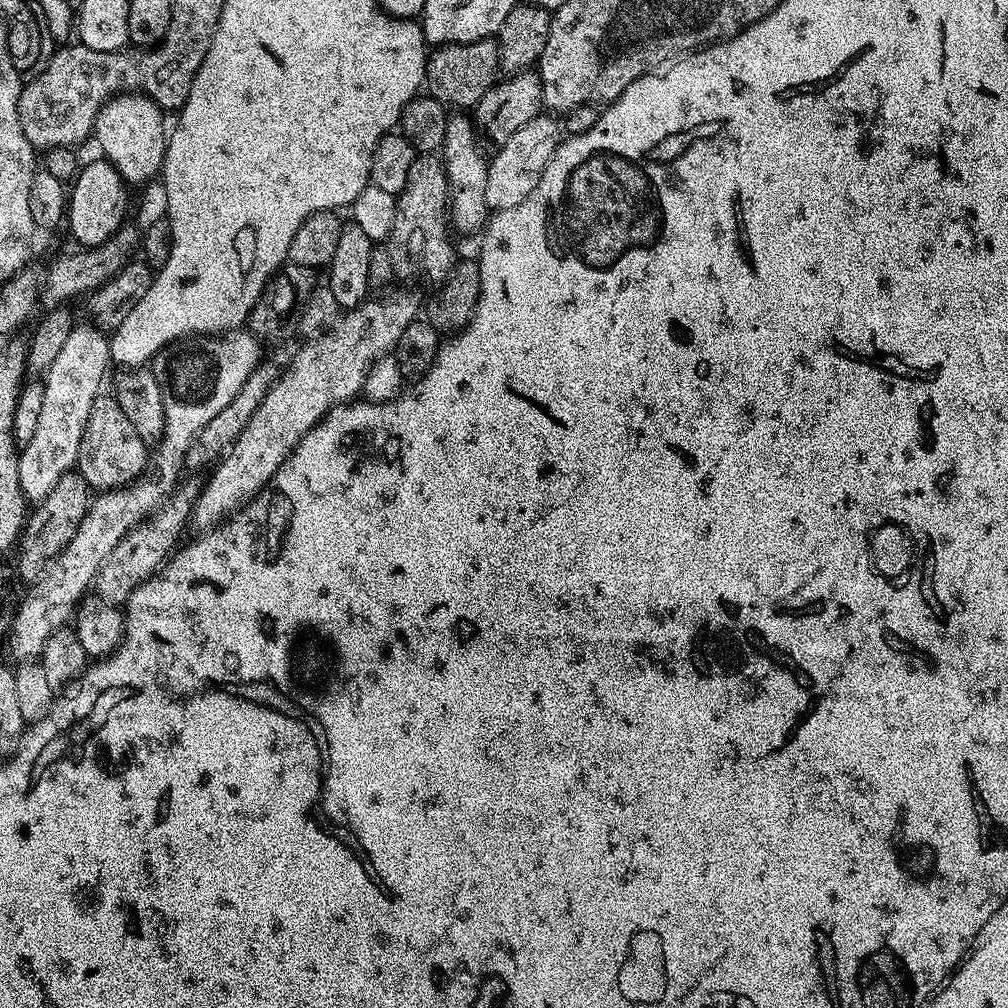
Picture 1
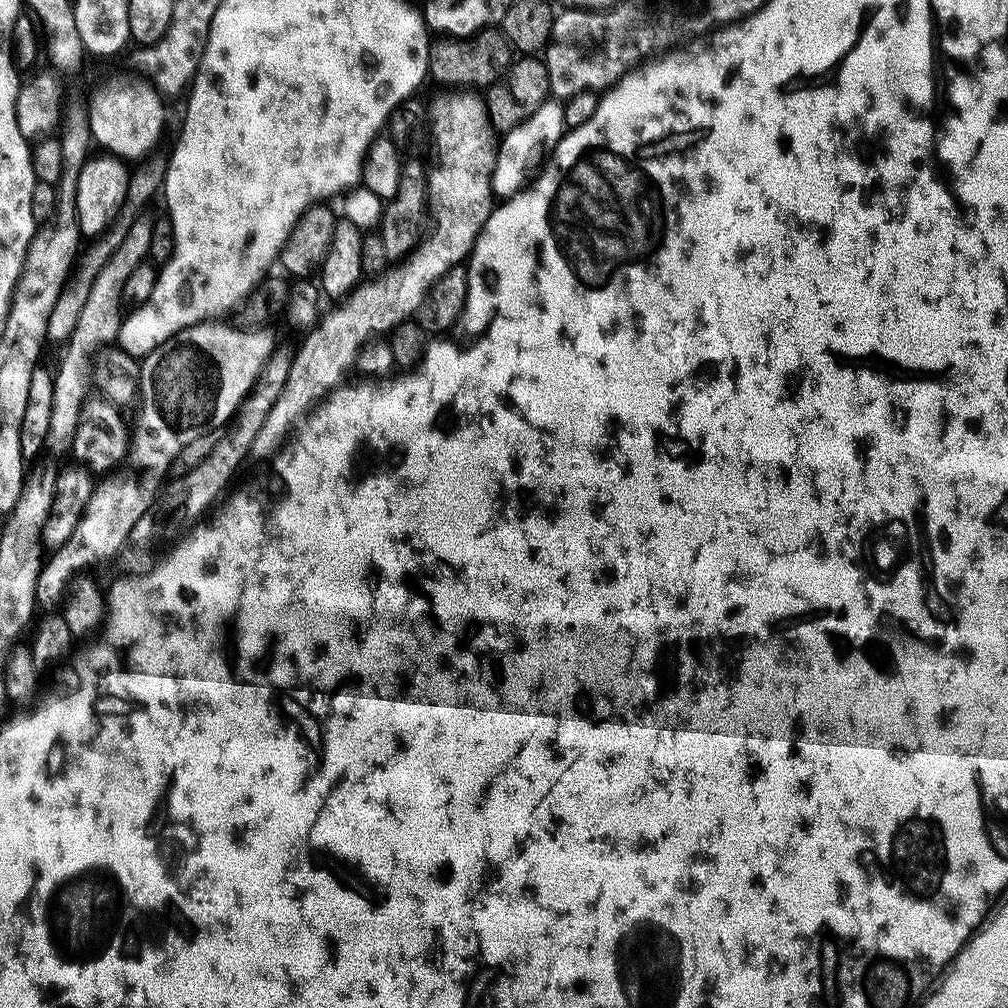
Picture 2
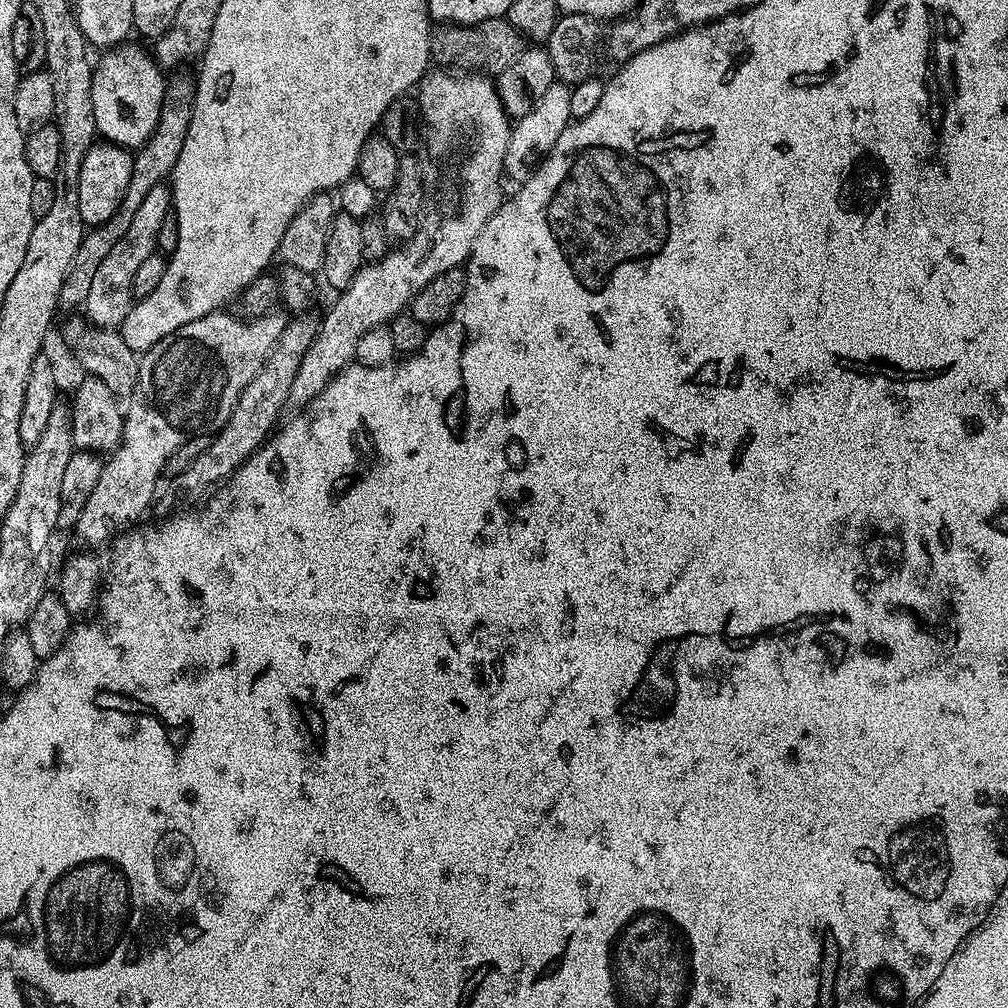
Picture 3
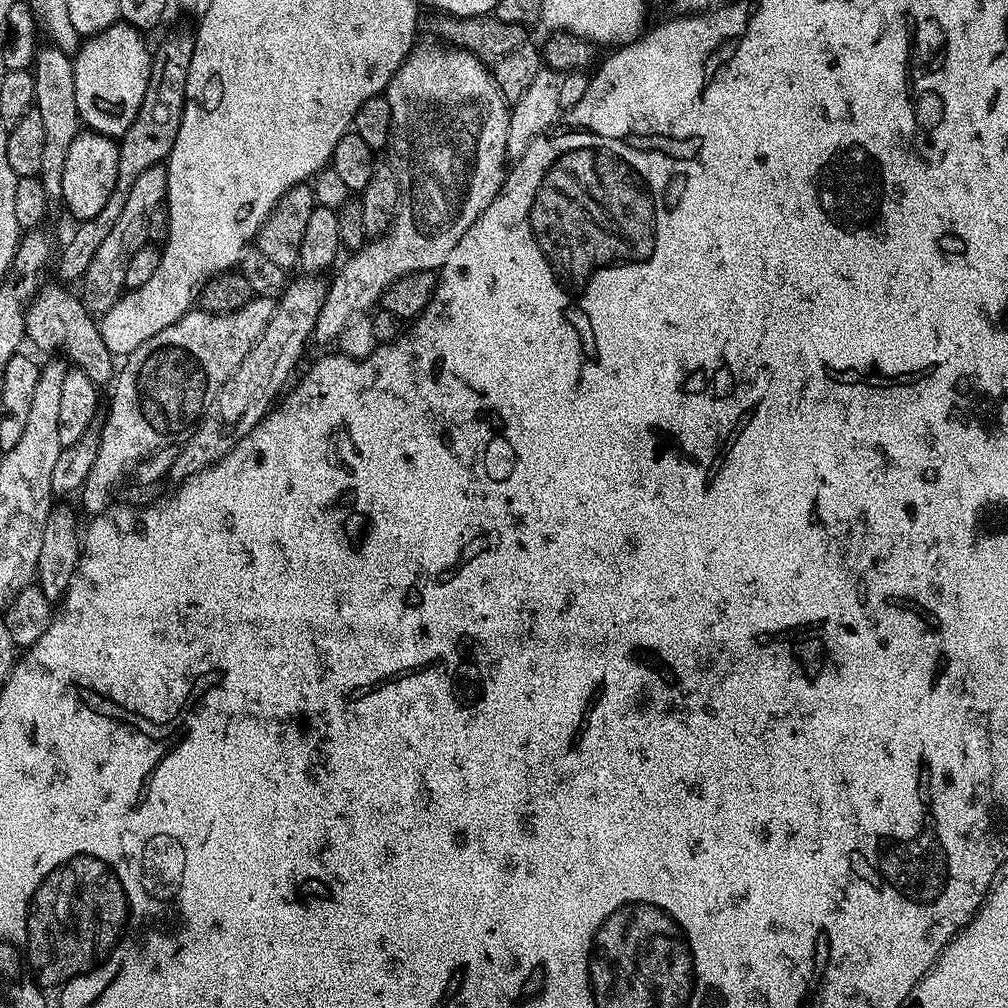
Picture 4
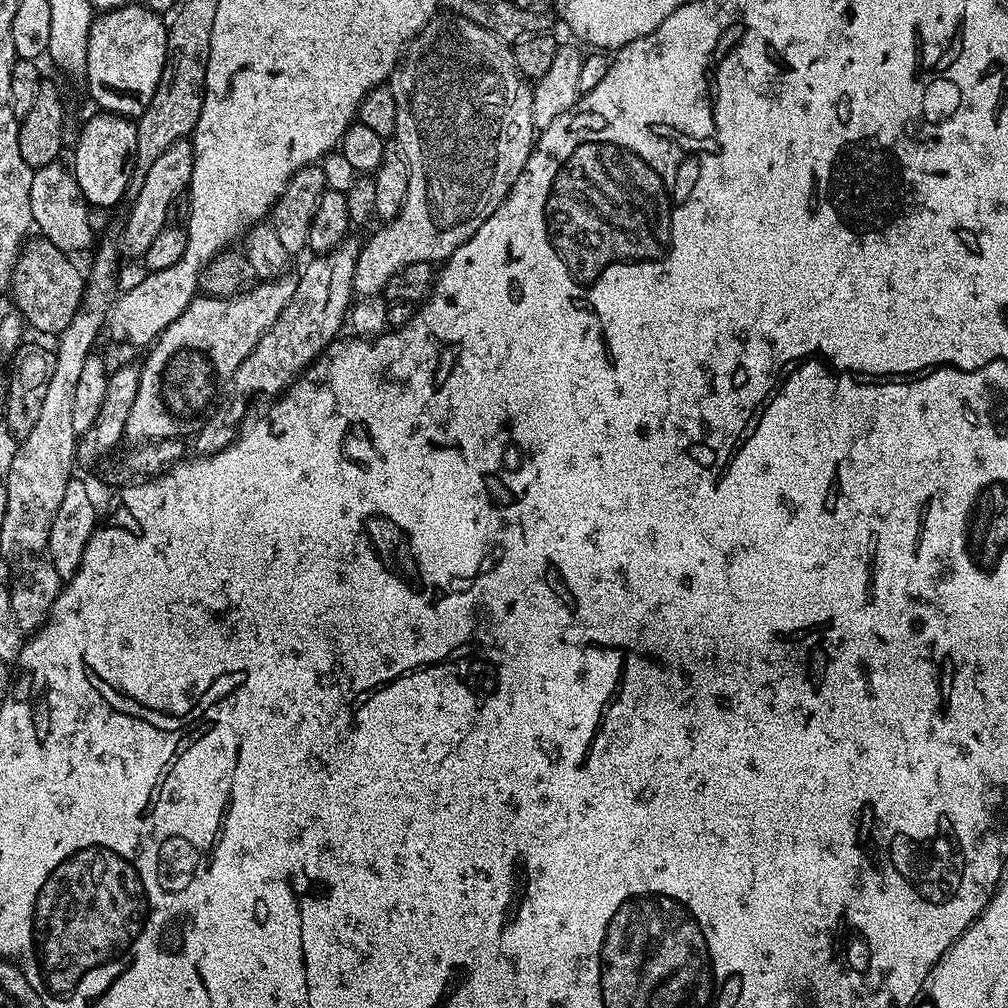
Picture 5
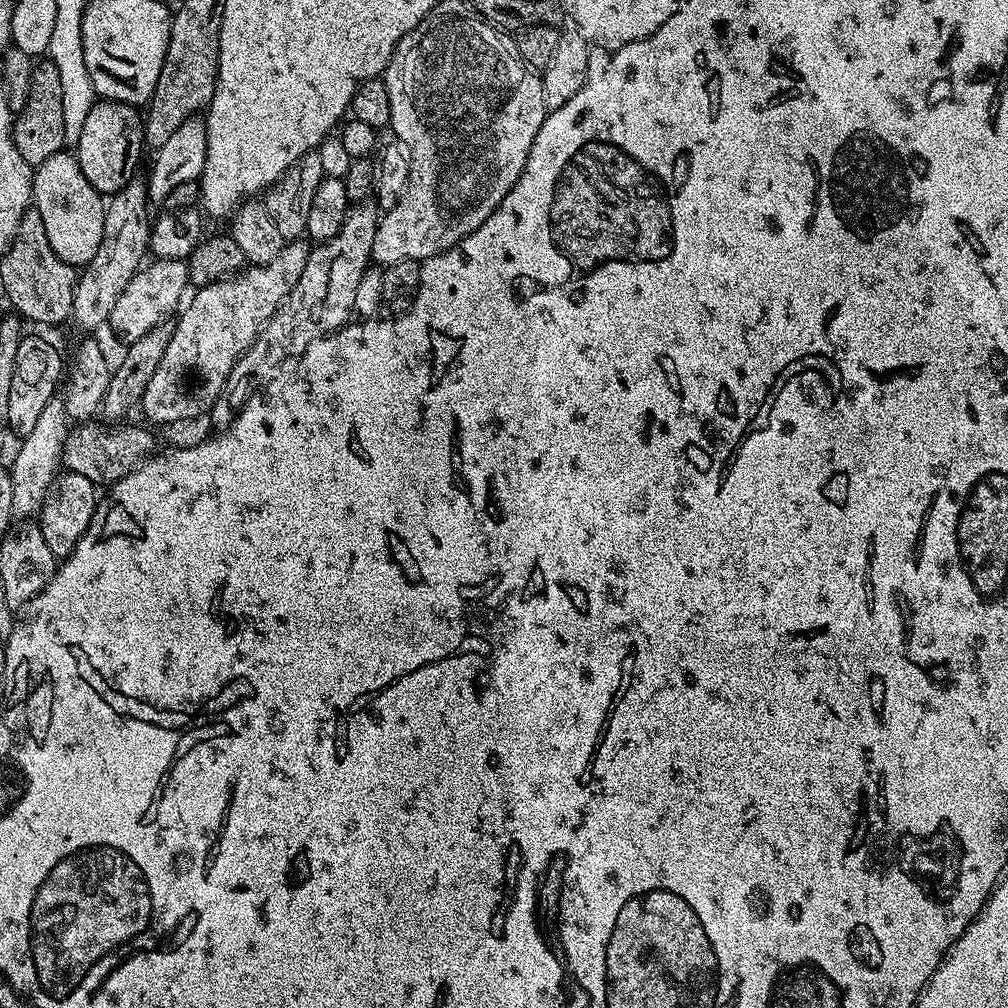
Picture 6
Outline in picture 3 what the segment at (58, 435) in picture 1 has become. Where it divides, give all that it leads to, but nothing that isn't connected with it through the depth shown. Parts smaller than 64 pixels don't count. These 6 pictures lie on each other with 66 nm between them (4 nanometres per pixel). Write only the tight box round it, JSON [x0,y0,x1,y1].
[82,183,172,329]

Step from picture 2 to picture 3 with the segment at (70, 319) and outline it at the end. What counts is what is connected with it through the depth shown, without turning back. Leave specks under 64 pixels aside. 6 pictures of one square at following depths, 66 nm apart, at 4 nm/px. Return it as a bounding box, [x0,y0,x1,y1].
[58,70,196,309]

